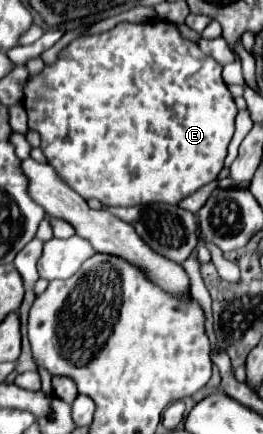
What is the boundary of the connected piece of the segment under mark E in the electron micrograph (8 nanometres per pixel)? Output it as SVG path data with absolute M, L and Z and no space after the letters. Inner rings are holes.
M163 20L149 22L119 22L115 28L101 34L85 34L73 40L67 48L63 48L53 64L45 64L45 68L29 76L23 86L23 106L29 116L29 128L41 136L41 150L47 158L47 164L55 168L61 180L67 182L79 196L85 200L95 198L103 206L141 206L141 204L179 204L181 198L197 192L201 186L215 180L223 168L227 146L235 132L235 116L237 106L233 96L227 90L227 84L221 78L223 66L219 66L211 56L203 54L199 46L181 36L177 24Z

